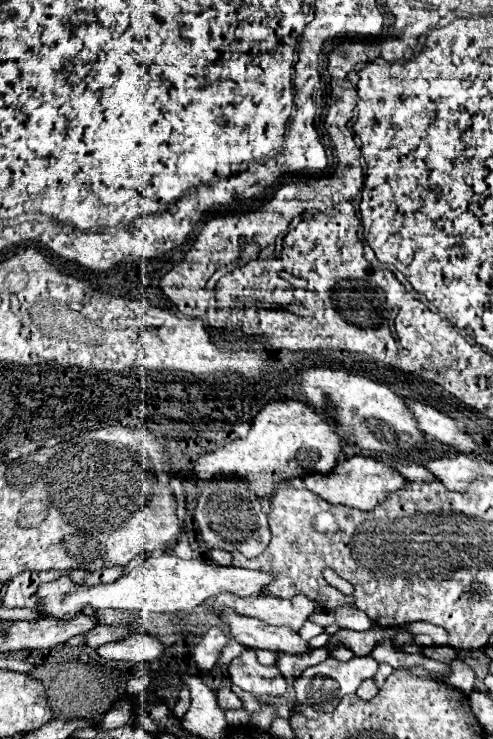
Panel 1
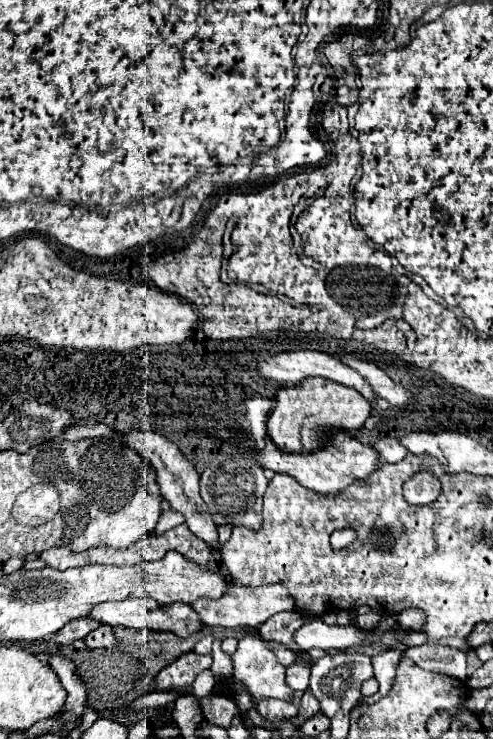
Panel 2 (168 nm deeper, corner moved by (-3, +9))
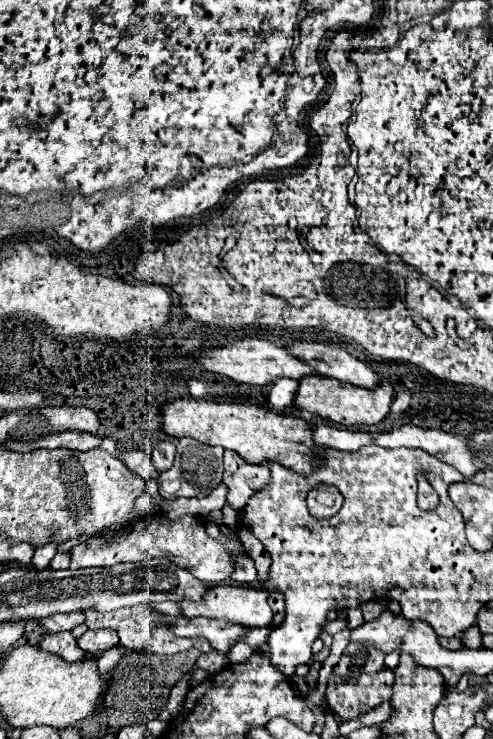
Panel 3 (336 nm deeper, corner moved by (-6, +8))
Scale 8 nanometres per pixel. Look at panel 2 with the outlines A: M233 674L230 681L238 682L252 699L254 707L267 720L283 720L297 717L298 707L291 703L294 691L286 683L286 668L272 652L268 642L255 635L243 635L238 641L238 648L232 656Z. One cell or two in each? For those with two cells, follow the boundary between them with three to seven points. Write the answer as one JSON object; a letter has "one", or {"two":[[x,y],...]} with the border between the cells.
{"A":{"two":[[290,702],[268,697],[254,703]]}}

